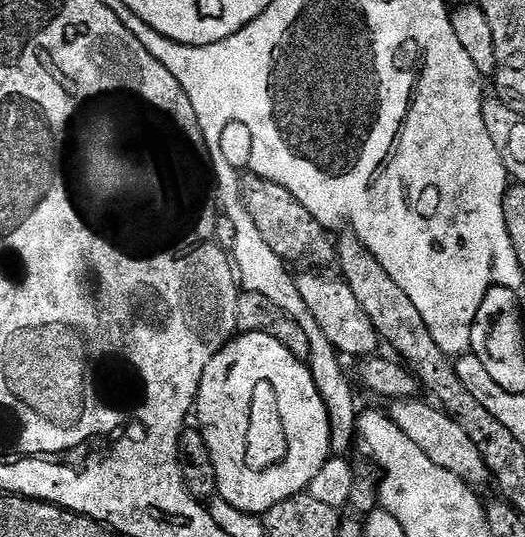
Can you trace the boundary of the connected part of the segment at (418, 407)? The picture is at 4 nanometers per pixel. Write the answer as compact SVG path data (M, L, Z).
M392 400L390 424L401 430L420 453L429 455L429 459L433 459L437 467L445 467L450 473L461 478L466 485L480 487L479 485L488 484L487 464L481 451L473 447L473 439L469 439L465 430L448 413L443 412L442 408L436 407L430 400L419 400Z

